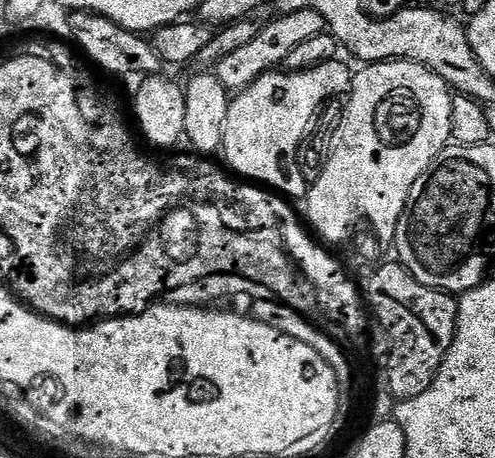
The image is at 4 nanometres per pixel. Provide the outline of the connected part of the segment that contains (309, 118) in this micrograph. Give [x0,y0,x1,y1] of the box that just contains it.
[221,59,352,199]

